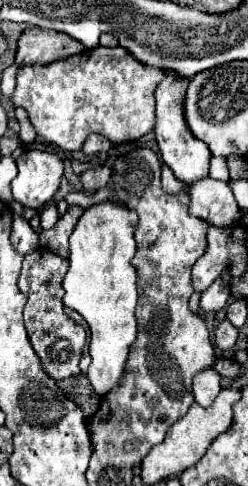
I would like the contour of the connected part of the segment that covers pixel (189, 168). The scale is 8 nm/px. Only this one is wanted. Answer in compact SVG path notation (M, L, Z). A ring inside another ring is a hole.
M169 72L169 76L159 84L159 88L155 90L155 100L157 100L155 134L157 134L157 144L161 150L163 162L173 170L177 180L181 180L187 186L193 186L199 178L209 176L211 152L207 150L207 146L203 142L193 138L193 134L187 128L187 122L183 118L183 98L185 98L187 86L189 86L189 78L183 78L177 72Z

